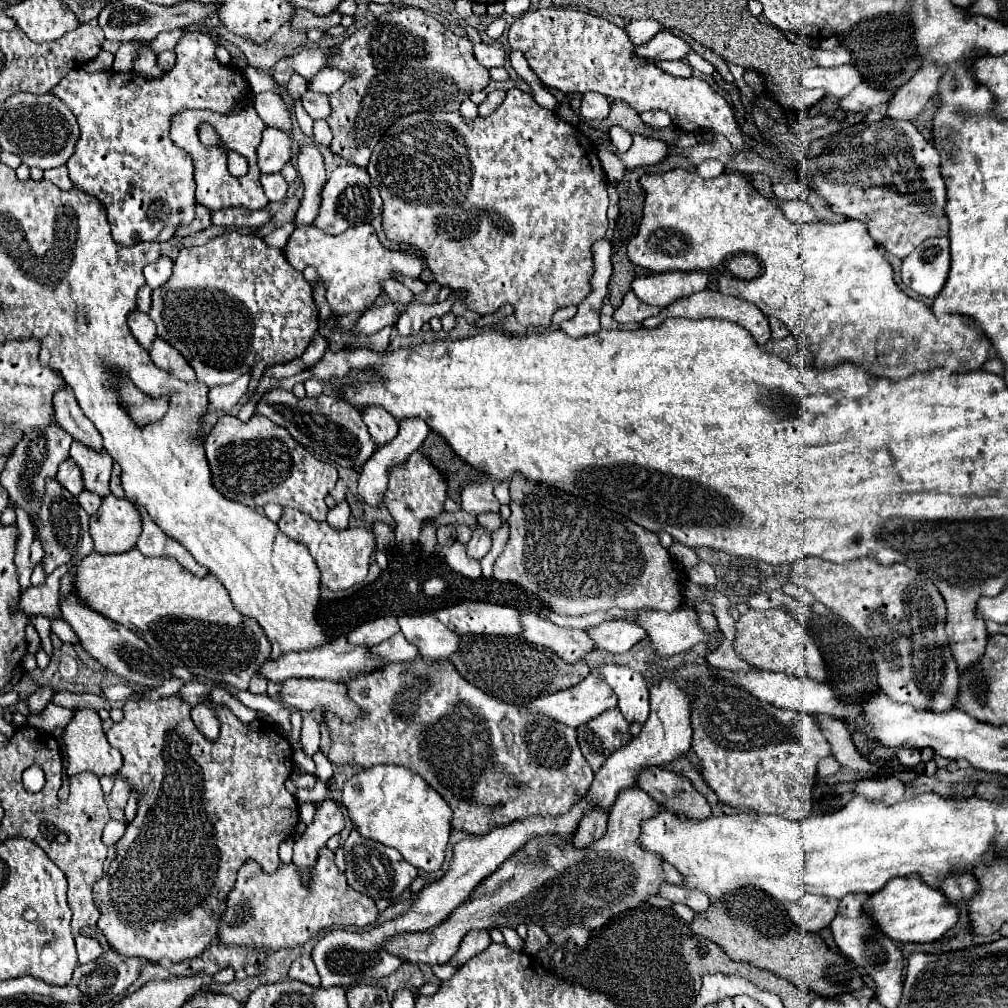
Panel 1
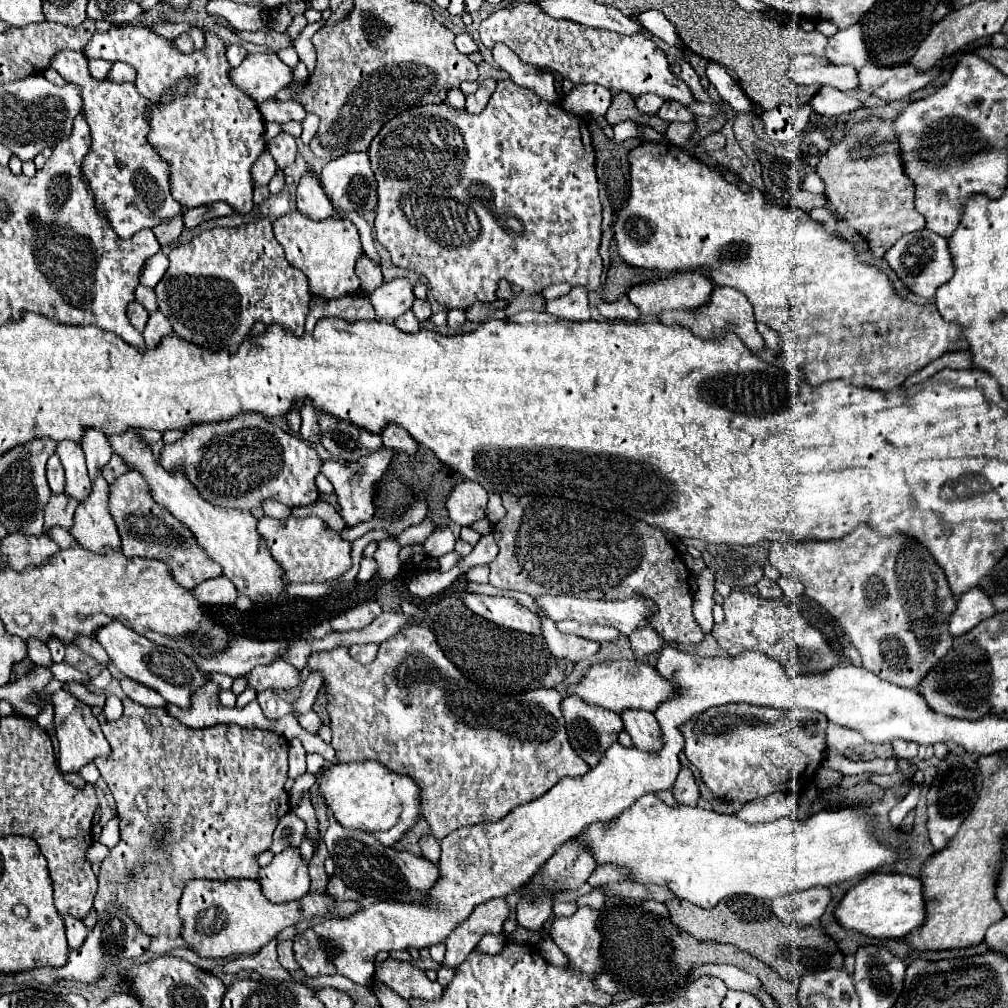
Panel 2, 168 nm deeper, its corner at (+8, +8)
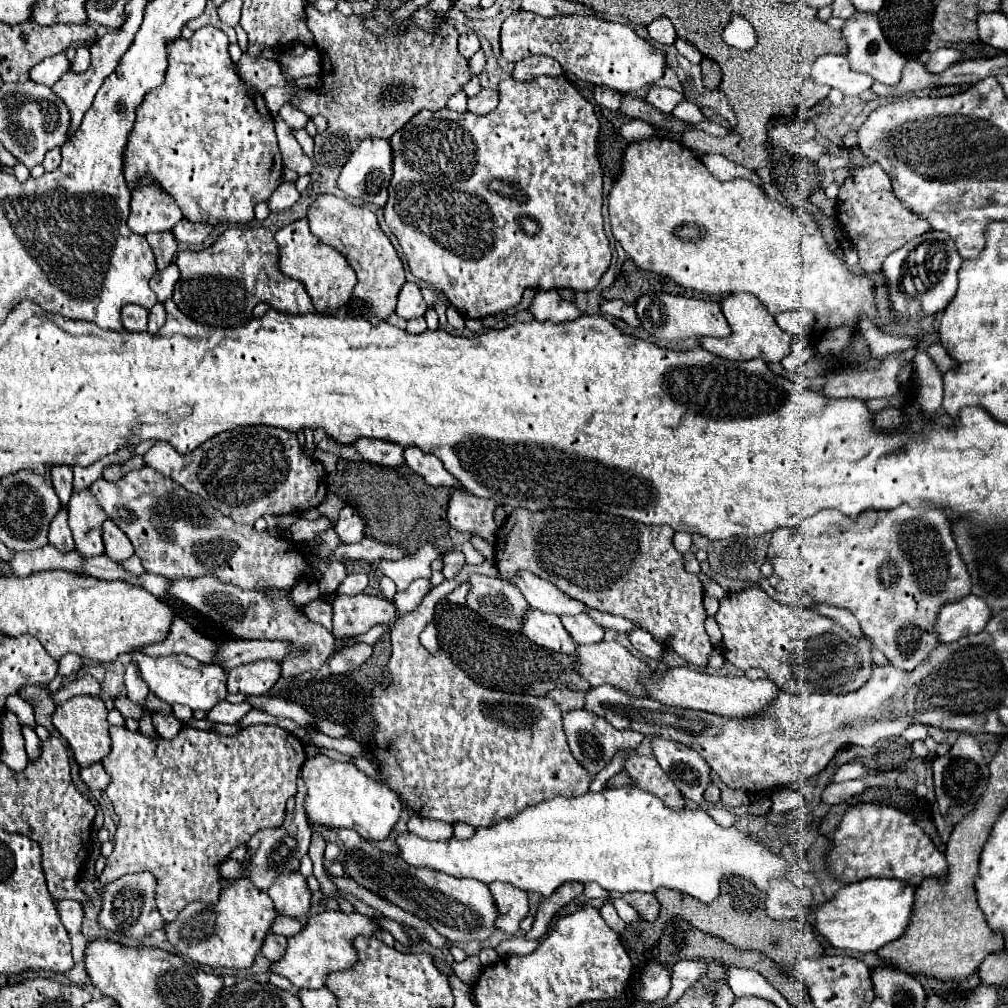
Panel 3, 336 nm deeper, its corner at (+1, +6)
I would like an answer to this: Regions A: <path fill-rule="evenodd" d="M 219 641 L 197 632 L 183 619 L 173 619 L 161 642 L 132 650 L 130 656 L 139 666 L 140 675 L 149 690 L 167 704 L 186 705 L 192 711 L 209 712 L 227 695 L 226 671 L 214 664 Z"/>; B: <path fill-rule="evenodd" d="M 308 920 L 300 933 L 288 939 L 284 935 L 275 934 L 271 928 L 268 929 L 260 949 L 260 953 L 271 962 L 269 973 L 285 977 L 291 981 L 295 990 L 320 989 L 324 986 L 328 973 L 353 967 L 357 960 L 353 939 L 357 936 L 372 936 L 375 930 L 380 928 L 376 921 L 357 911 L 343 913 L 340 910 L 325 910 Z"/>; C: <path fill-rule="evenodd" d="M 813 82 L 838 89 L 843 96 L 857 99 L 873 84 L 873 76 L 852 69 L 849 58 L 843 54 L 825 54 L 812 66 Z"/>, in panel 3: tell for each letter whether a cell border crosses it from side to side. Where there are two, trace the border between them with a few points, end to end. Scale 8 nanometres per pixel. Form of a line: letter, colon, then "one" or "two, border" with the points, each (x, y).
A: two, border (137, 651), (154, 657), (181, 653), (194, 657), (206, 664), (213, 664)
B: two, border (287, 939), (281, 955), (270, 961)
C: one

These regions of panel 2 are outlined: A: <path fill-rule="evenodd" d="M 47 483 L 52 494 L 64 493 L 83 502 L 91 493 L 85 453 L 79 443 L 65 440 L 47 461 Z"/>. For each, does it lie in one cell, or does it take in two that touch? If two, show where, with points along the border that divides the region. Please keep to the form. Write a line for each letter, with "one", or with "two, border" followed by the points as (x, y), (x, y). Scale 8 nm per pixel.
A: two, border (55, 452), (64, 471), (65, 486), (63, 492)

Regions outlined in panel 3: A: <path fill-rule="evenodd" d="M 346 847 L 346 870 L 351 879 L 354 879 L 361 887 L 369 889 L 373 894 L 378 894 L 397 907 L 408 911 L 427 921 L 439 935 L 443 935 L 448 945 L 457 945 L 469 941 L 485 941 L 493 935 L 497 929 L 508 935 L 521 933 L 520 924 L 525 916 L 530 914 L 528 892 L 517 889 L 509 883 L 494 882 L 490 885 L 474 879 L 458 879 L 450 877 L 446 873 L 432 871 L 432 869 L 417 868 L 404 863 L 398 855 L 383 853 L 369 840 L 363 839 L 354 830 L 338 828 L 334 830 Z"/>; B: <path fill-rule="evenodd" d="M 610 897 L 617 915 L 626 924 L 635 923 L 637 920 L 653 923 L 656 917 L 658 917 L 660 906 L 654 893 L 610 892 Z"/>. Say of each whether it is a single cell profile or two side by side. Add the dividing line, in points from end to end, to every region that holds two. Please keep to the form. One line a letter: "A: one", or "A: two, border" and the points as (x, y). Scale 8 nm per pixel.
A: two, border (488, 885), (488, 890), (498, 910), (495, 922), (498, 928)
B: two, border (611, 899), (615, 897), (623, 899), (634, 909), (640, 919)

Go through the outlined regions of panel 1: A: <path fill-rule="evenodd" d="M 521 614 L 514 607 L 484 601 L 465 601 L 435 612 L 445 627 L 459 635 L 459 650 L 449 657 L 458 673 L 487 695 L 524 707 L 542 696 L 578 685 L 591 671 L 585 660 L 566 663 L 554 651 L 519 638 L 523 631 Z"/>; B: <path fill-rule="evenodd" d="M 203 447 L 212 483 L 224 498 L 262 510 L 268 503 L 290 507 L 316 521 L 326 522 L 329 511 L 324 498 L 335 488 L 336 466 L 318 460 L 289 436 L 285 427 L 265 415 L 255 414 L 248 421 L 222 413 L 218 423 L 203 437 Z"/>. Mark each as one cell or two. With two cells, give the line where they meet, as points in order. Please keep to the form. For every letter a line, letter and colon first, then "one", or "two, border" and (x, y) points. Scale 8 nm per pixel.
A: two, border (459, 636), (462, 633), (518, 636)
B: one

